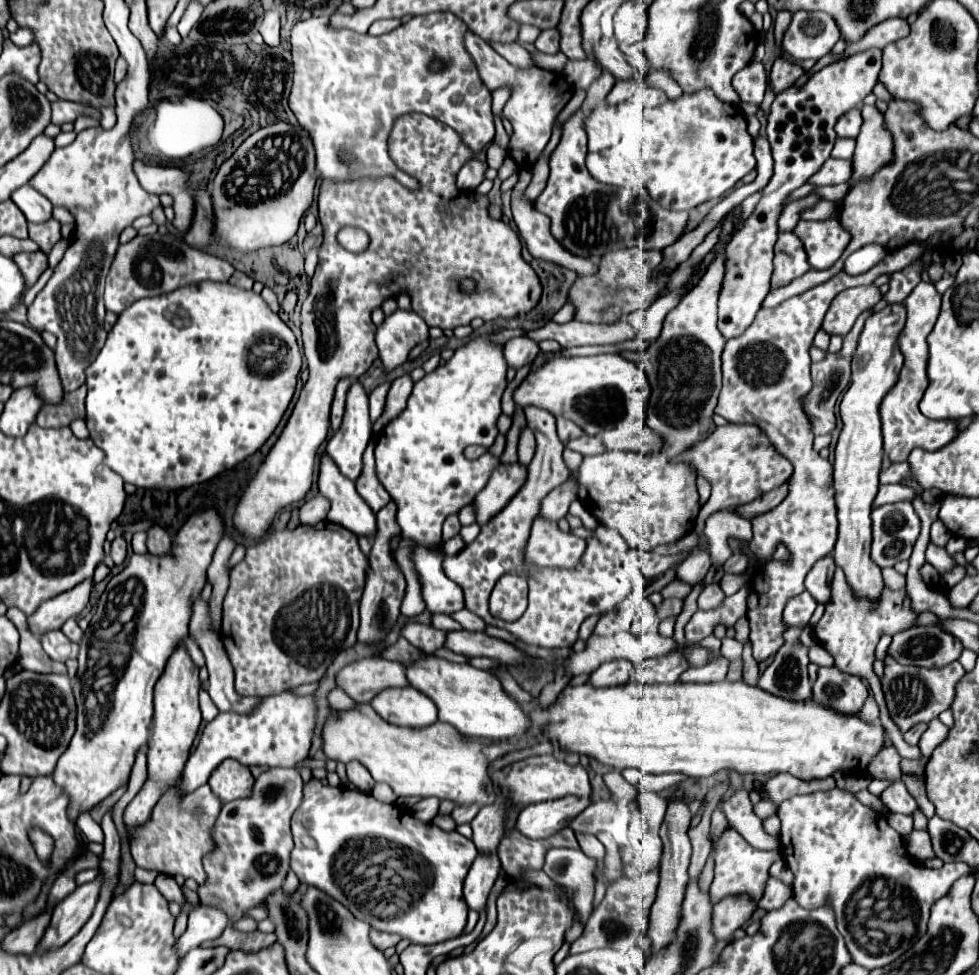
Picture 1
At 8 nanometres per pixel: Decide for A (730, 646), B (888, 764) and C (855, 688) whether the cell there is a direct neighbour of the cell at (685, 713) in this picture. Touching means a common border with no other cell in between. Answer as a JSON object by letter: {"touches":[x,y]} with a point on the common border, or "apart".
{"A":{"touches":[733,680]},"B":{"touches":[874,758]},"C":{"touches":[833,707]}}

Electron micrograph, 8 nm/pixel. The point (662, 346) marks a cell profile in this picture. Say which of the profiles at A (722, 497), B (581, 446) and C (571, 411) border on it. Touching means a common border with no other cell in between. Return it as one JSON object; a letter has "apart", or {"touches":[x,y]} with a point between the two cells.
{"A":{"touches":[690,448]},"B":{"touches":[594,454]},"C":{"touches":[647,380]}}

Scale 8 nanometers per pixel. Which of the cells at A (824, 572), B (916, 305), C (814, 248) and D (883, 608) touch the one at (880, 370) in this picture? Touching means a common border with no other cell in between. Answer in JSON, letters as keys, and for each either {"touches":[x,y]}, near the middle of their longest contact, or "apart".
{"A":{"touches":[834,560]},"B":{"touches":[897,379]},"C":"apart","D":{"touches":[855,591]}}

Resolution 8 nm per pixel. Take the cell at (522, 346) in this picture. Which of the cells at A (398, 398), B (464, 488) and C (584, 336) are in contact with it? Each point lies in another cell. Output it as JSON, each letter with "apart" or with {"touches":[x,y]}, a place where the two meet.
{"A":"apart","B":{"touches":[504,358]},"C":{"touches":[531,339]}}

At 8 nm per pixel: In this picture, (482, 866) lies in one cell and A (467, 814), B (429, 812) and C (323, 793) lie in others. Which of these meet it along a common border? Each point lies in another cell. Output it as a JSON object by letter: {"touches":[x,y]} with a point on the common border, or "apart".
{"A":"apart","B":"apart","C":{"touches":[463,883]}}

